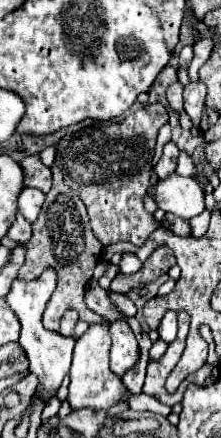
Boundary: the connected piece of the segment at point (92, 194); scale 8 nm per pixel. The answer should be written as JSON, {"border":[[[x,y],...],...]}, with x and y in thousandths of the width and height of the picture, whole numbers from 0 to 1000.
{"border":[[[710,235],[584,258],[548,276],[466,276],[267,317],[249,377],[276,381],[294,418],[385,463],[412,523],[466,559],[538,550],[647,559],[719,518],[719,505],[656,482],[647,450],[683,400],[683,363],[665,358],[683,358],[683,336],[701,336],[719,290],[756,281],[756,272],[756,249]]]}

